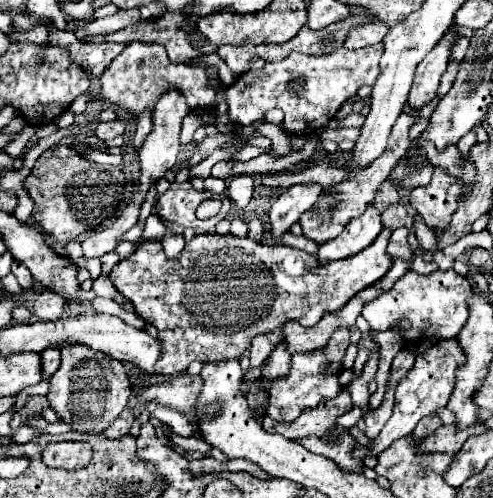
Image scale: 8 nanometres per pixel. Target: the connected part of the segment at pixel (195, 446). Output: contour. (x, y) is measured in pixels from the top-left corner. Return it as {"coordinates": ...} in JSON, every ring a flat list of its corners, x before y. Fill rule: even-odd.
{"coordinates":[[162,423,163,434,171,439,177,446,186,451,200,451,207,453,211,450,212,446,207,444,204,440,195,437,182,437,174,433,172,430,168,432,168,426]]}

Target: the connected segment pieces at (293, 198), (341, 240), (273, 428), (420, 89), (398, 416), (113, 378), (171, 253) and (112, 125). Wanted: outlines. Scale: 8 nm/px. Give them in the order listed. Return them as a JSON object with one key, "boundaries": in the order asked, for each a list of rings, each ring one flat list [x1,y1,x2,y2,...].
{"boundaries":[[[305,184,305,186,287,188,275,200,275,204,271,206,271,212,269,212,273,236,281,236,283,232,287,232,301,218,301,214,307,212,315,204,321,190,323,188,319,184,311,184,311,186]],[[369,206,359,218,353,218,345,226,345,232,341,232,341,236,321,244,319,262,325,264,329,260,341,260,365,250,369,244,373,244,381,230,381,216,373,206]],[[343,390,337,398,325,400,317,408,305,408,301,416,293,422,277,422,269,416,263,416,263,426,269,432,283,434,287,438,307,438,307,436,325,436,335,428,335,422,339,416,349,412,353,408,351,396,347,390]],[[449,28,445,32,445,36,441,36,439,44,419,62,415,78,413,78,413,86,409,92,411,108,423,108,427,102,431,102,435,98,439,78,445,72,451,50,459,38,461,38,461,34,455,28]],[[439,340,435,346,427,348,423,354,417,356,415,366,409,370,409,374,399,382,397,390,395,390,395,408,393,408,393,416,389,418,389,422,383,426,383,430,379,432,377,438,369,440,367,446,361,446,359,442,353,448,353,456,357,456,357,460,365,462,365,458,369,454,377,456,381,454,385,448,389,448,395,440,407,436,417,422,423,416,433,414,437,408,445,406,451,392,453,392,453,384,455,384,455,368,465,360,457,340]],[[69,344,61,348,61,366,49,380,47,398,51,408,57,410,63,422,69,422,73,430,85,434,103,432,127,406,131,396,131,382,121,362,105,356,105,352,93,352,85,344]],[[169,230,169,232,163,236,161,244,163,244,165,254,167,254,169,258,175,258,175,256,183,250,185,240,183,240,183,236,181,236,181,234,175,234,175,232,171,232,171,230]],[[119,120,99,122,99,124,97,124,97,130,95,130,95,136,97,136,99,140,111,140,111,138,115,138,115,136,121,136,123,130,125,130,125,126,123,126,123,122,119,122]]]}

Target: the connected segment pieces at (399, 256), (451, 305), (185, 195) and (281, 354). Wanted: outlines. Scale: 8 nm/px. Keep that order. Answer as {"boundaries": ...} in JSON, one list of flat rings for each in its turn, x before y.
{"boundaries":[[[406,227,397,228,391,234,389,246,387,246,387,252,389,252,391,262,405,260,409,264,413,260,413,252,411,252,408,244,408,235,409,230]],[[453,268,449,270,435,270,431,274,417,274,413,270,409,270,403,278,399,278,395,282,395,286,391,290,387,290,385,294,381,294,379,298,375,298,373,302,369,302,363,308,363,316,367,320,370,329,377,332,392,329,395,324,399,324,401,318,409,318,411,320,411,330,403,330,403,340,407,340,407,346,419,354,417,344,421,342,421,338,455,338,461,328,467,322,469,316,469,308,467,308,467,300,469,296,473,296,473,282,471,278,465,278,461,274,457,274]],[[183,182,183,184,171,184,171,188,165,192,165,194,161,194,159,198,157,198,157,214,161,214,161,218,165,218,165,220,169,220,169,222,177,222,177,224,181,224,184,228,192,228,193,230,197,230,201,233,212,233,214,232,214,227,216,224,225,218,225,214,228,214,231,208,231,201,228,196,222,195,220,196,220,200,222,202,222,207,220,212,206,220,201,221,195,218,195,210,197,210,197,206,201,204,201,200,203,198,214,198,213,194,209,194,209,192,197,192,193,186,191,186,191,182]],[[281,342,281,344,275,346,275,350,271,352,269,360,265,362,265,366,261,366,261,368,251,370,251,372,245,374,243,392,247,392,247,390,251,388,249,384,251,384,255,378,267,378,267,380,273,380,273,378,277,378,277,376,289,374,289,368,291,368,291,354,287,352,285,344]]]}

